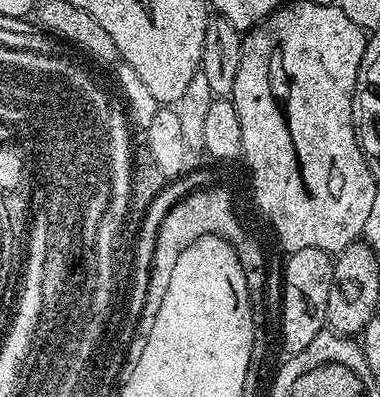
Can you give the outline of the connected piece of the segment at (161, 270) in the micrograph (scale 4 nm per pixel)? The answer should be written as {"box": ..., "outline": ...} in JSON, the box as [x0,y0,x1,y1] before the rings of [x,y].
{"box":[122,187,266,370],"outline":[[[225,187],[202,188],[195,190],[180,199],[165,215],[160,223],[158,234],[155,237],[155,251],[151,256],[150,278],[147,283],[147,294],[144,297],[143,310],[140,311],[138,325],[131,336],[131,341],[126,349],[122,369],[130,370],[136,367],[136,362],[142,358],[144,347],[148,343],[148,335],[152,335],[152,323],[156,323],[156,315],[160,311],[160,303],[164,303],[164,295],[168,291],[168,283],[172,279],[172,267],[176,267],[176,259],[180,259],[180,251],[196,239],[209,233],[214,237],[222,237],[228,241],[236,251],[242,264],[244,279],[248,283],[250,292],[250,308],[253,309],[255,318],[262,319],[266,313],[266,253],[258,246],[258,241],[238,222],[234,214],[234,201]]]}

